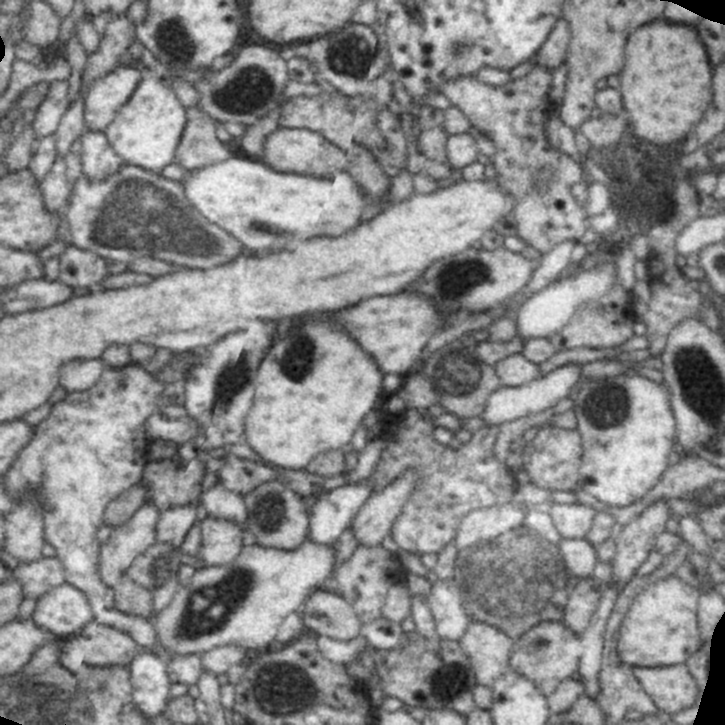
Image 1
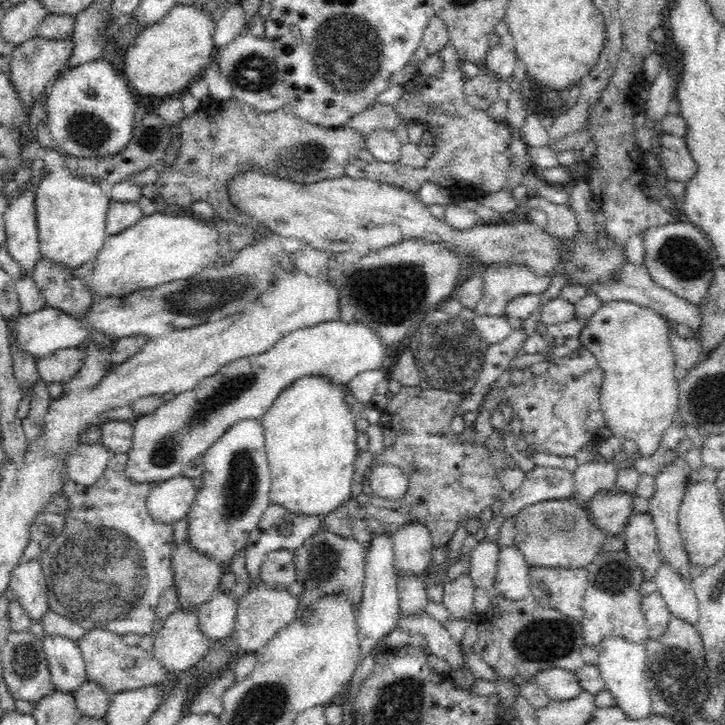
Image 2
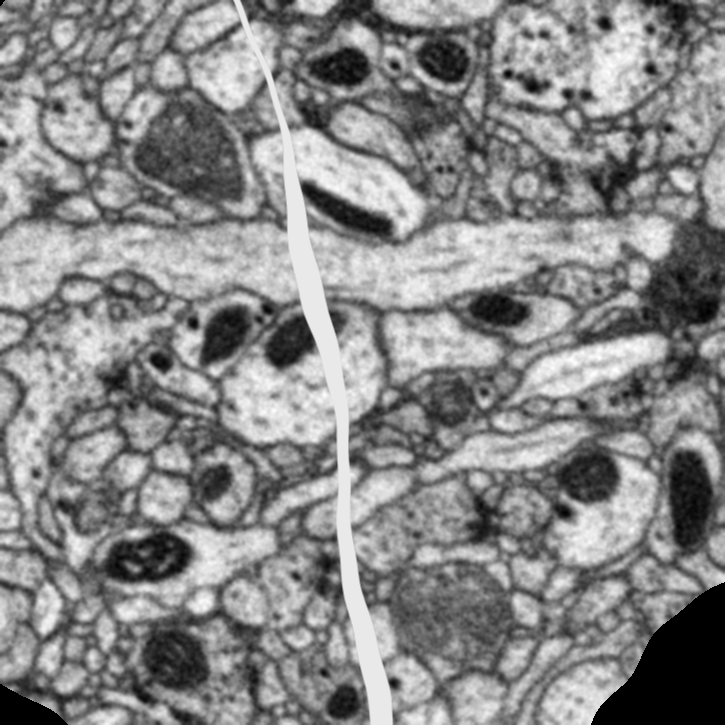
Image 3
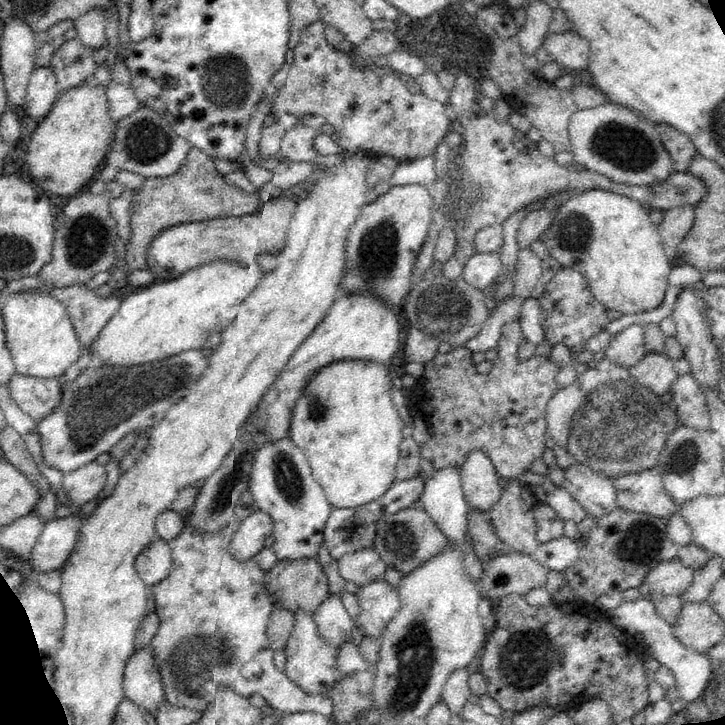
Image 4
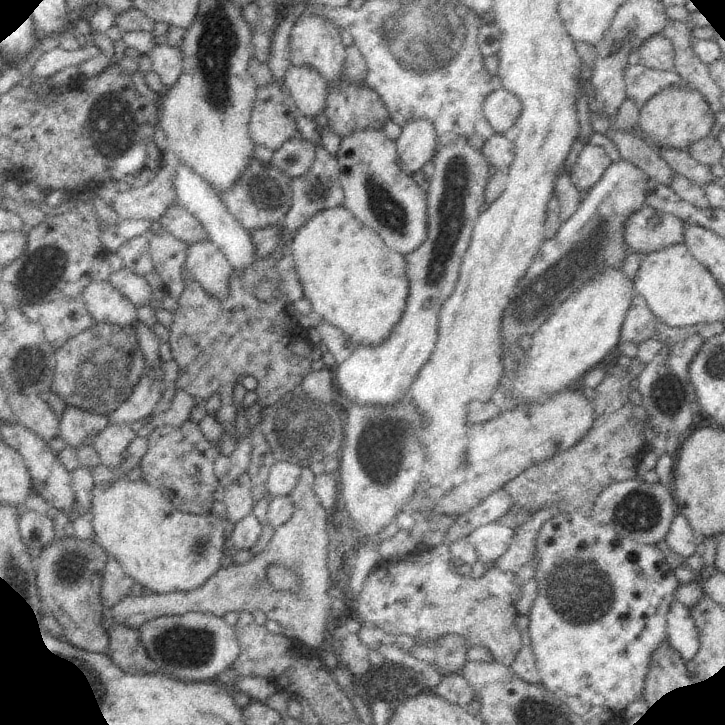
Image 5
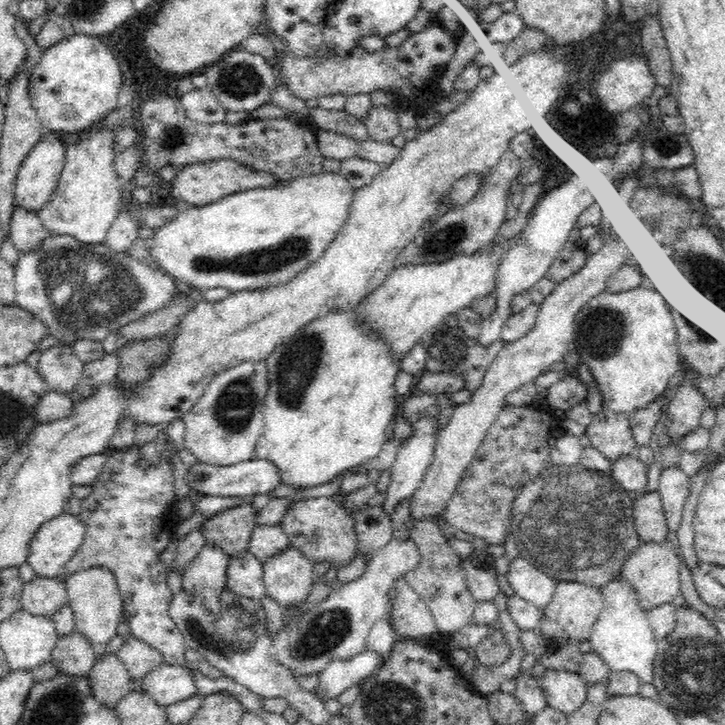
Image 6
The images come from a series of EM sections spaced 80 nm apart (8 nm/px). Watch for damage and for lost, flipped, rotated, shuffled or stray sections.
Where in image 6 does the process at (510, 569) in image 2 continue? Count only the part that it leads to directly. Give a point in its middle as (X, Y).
(529, 584)

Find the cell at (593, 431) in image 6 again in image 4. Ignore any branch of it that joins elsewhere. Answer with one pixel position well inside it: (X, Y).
(626, 349)

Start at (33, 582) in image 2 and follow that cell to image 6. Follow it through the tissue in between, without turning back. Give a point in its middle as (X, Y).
(58, 539)

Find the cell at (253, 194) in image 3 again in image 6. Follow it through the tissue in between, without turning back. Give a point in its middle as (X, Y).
(82, 292)

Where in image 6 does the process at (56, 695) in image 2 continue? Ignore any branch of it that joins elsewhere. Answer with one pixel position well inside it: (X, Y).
(74, 655)

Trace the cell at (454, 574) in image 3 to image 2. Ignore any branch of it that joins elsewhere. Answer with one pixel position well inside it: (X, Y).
(554, 533)

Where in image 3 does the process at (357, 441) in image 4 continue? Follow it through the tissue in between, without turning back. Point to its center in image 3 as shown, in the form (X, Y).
(300, 382)

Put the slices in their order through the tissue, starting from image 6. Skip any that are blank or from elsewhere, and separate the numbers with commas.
6, 3, 1, 4, 5, 2

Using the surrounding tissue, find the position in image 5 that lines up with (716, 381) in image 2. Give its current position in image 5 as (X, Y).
(82, 579)

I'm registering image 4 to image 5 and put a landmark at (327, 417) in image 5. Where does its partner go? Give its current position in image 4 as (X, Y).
(414, 315)

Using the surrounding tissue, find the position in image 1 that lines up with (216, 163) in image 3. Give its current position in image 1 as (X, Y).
(170, 216)

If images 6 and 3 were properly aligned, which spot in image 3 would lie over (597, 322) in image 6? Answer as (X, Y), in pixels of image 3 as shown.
(595, 466)

